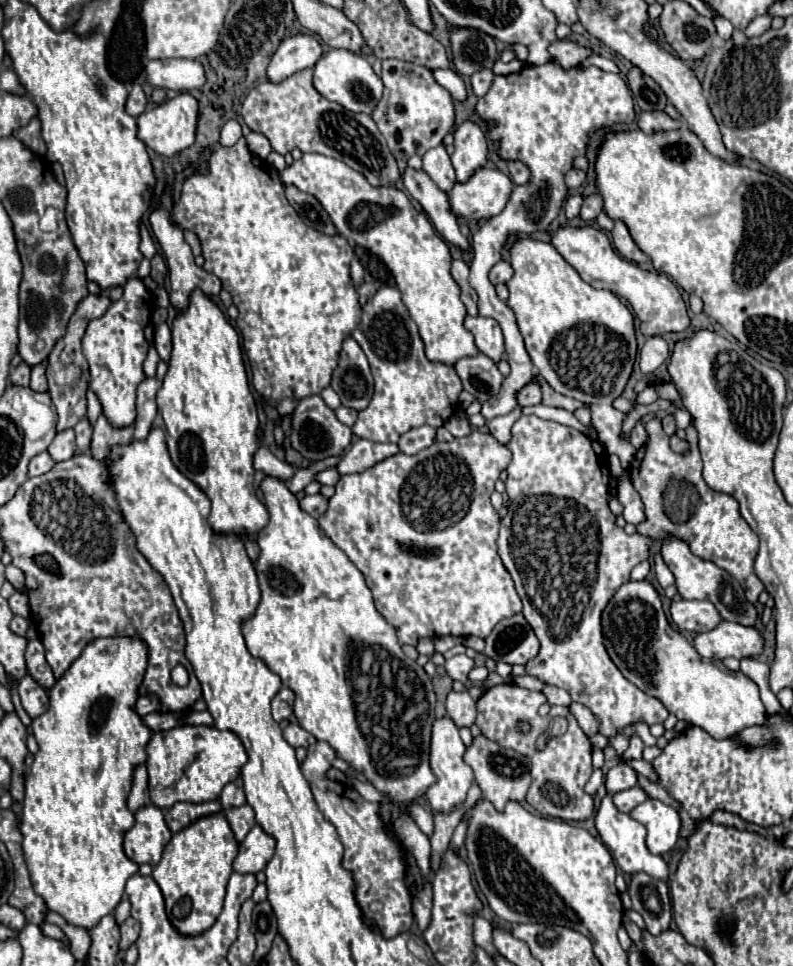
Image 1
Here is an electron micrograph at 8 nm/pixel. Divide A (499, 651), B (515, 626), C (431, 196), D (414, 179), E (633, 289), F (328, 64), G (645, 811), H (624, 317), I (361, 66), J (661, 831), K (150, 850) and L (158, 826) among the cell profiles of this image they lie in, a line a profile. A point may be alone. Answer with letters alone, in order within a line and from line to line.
A B
C D
E
F I
G J
H
K L

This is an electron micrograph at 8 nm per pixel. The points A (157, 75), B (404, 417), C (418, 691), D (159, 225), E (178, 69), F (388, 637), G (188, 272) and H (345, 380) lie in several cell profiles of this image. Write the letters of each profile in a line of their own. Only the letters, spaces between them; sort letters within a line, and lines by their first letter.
A E
B
C F
D G
H

